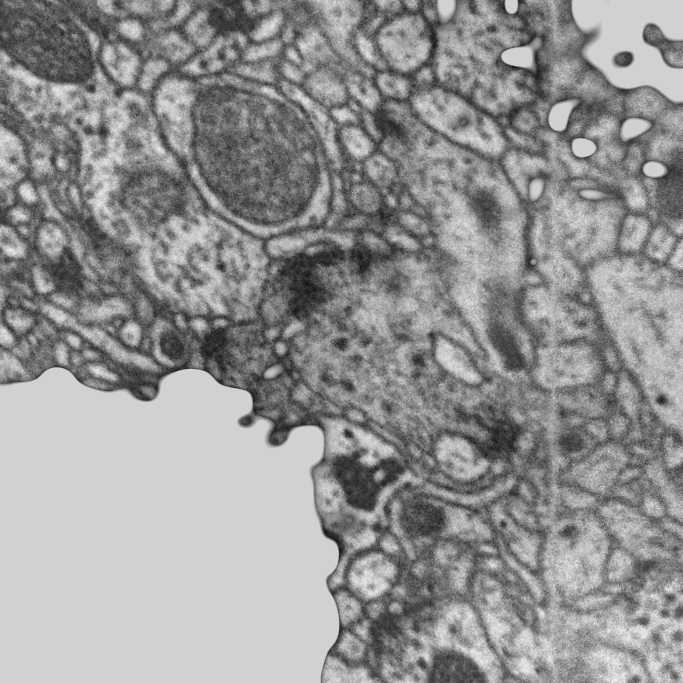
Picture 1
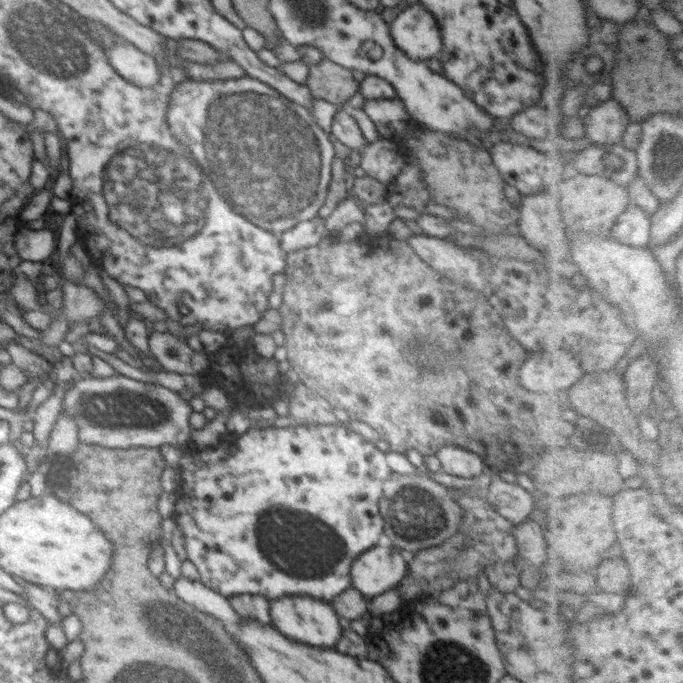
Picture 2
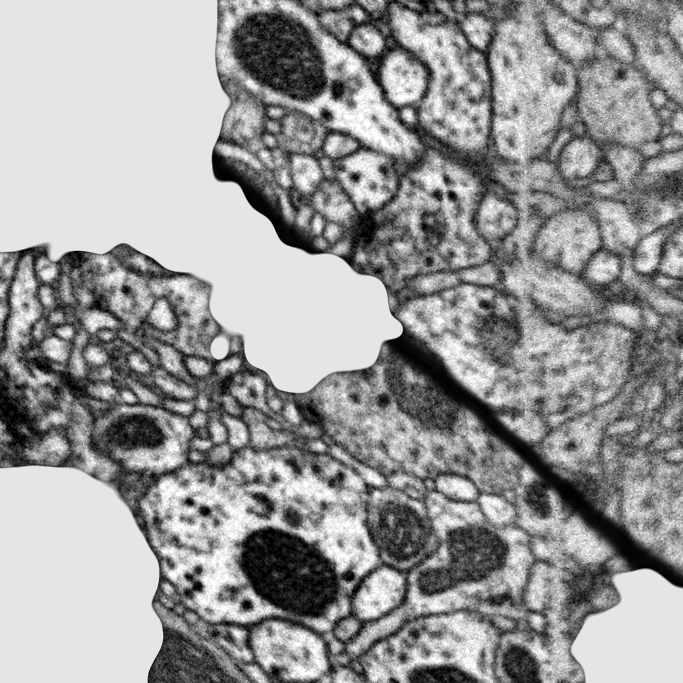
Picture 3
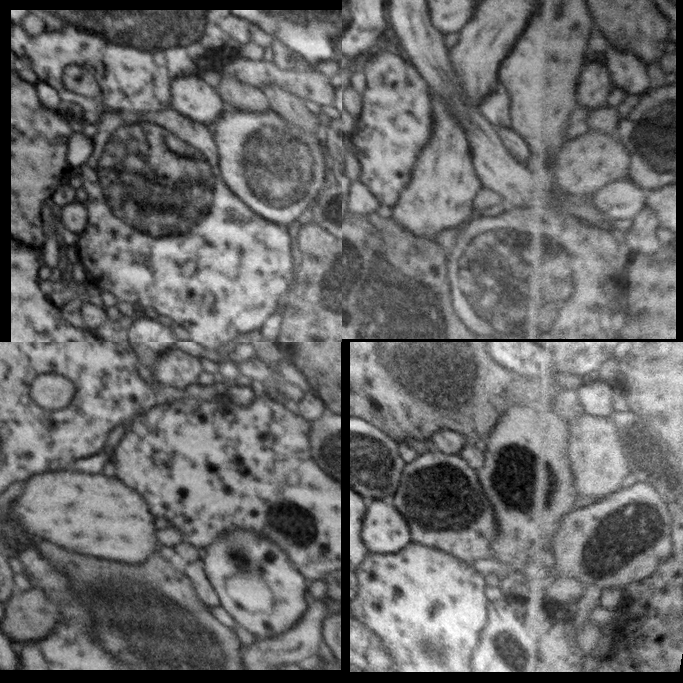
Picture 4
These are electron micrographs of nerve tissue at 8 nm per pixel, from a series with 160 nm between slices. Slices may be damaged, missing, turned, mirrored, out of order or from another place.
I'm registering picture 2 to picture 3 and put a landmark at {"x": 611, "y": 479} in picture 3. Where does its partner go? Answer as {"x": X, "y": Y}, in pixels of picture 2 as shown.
{"x": 639, "y": 426}

